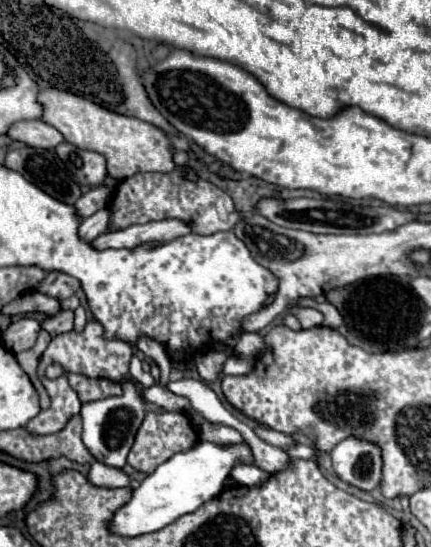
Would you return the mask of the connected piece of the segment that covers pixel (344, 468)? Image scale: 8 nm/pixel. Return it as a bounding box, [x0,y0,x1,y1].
[330,438,382,490]

